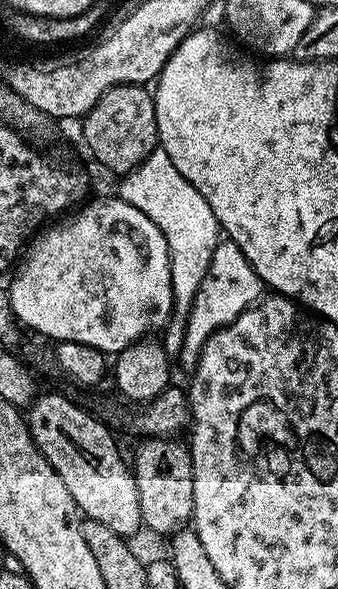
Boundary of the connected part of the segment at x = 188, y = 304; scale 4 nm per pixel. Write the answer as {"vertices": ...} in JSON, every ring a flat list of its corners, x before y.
{"vertices":[[162,146,156,147,133,172,123,173,121,180,124,181,118,189,120,199,142,210,142,214,162,230,162,238,166,238,174,311,162,343,169,353,176,354,180,351,180,339,184,337,185,319,192,311,192,303,202,286,202,278,206,278,206,270,210,270,210,258,214,258,214,250,221,242,222,229,214,218,214,210,210,210,210,202,206,202,206,198,202,198,202,194,178,174,178,166,170,162,170,154,166,154]]}

